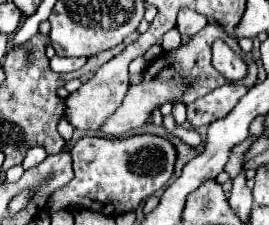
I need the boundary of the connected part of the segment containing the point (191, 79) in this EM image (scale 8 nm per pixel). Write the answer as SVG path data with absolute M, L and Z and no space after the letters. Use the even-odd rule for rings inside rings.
M210 22L204 30L200 30L198 34L194 34L188 44L180 44L176 50L170 52L162 52L144 72L144 80L138 86L130 86L122 106L116 110L116 114L112 114L112 118L108 118L100 132L106 138L120 138L130 134L130 130L134 128L142 128L146 126L148 120L152 120L152 112L162 108L166 102L170 104L192 104L196 98L208 94L210 90L226 84L226 78L222 78L218 74L218 70L214 70L214 66L210 64L212 58L212 42L216 38L222 38L234 52L242 56L242 49L238 40L234 36L230 36L226 30L222 30L222 26L218 22Z

